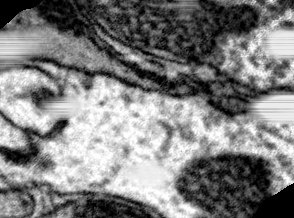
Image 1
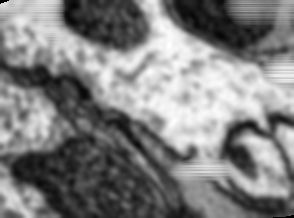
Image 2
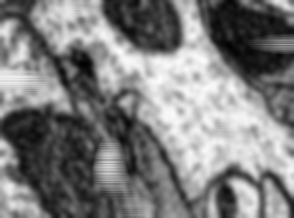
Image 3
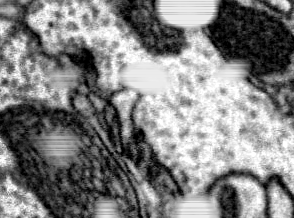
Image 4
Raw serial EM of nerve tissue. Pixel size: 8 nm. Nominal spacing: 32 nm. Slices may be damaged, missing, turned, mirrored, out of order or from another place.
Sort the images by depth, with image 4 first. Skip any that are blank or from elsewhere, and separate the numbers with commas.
4, 3, 2, 1

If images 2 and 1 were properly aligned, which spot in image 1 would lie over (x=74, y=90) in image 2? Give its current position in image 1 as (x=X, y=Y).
(x=228, y=103)

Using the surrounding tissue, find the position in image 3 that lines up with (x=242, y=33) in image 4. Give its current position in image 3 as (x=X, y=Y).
(x=244, y=35)

